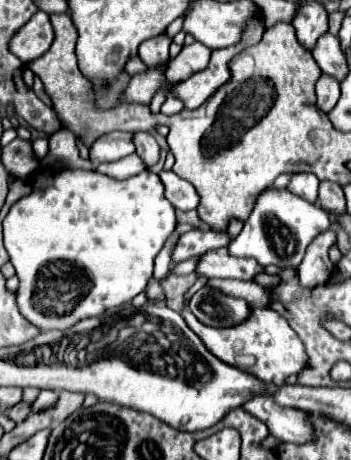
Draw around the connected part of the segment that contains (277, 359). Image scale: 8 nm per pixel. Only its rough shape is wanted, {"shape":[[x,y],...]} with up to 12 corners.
{"shape":[[253,309],[233,327],[189,329],[221,357],[281,385],[307,359],[279,313]]}

